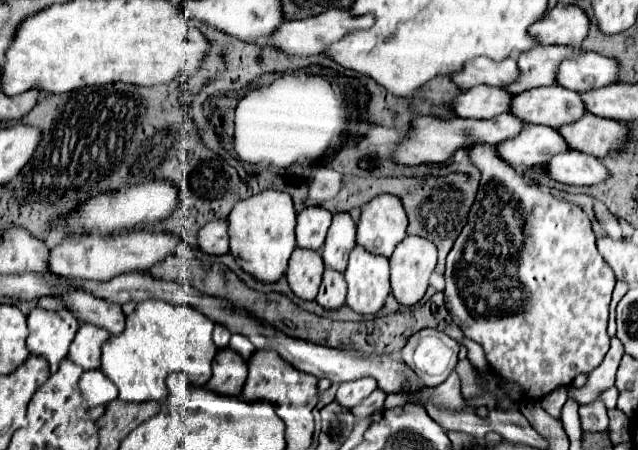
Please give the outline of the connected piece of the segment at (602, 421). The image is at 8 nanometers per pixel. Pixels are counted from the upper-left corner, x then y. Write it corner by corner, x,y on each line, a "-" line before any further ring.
595,400
591,404
581,406
579,416
581,416
581,430
583,432
603,432
609,424
607,408
603,406
601,400

